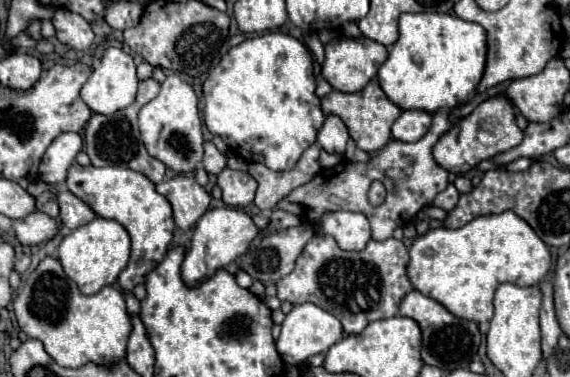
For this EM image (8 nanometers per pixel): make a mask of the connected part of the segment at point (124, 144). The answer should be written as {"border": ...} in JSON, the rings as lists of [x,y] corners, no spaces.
{"border":[[[154,79],[140,81],[136,101],[130,107],[120,109],[114,115],[98,115],[98,113],[94,113],[90,117],[90,121],[86,123],[84,143],[86,143],[86,153],[88,153],[88,157],[90,157],[90,161],[92,161],[94,167],[104,167],[104,165],[126,167],[126,169],[132,169],[132,171],[138,171],[138,173],[146,175],[152,183],[160,183],[164,179],[166,167],[164,167],[164,163],[160,163],[158,159],[154,159],[154,157],[148,155],[148,151],[144,149],[144,143],[140,139],[140,131],[138,131],[138,123],[136,123],[138,111],[148,101],[152,101],[158,95],[158,91],[160,91],[160,85]]]}

